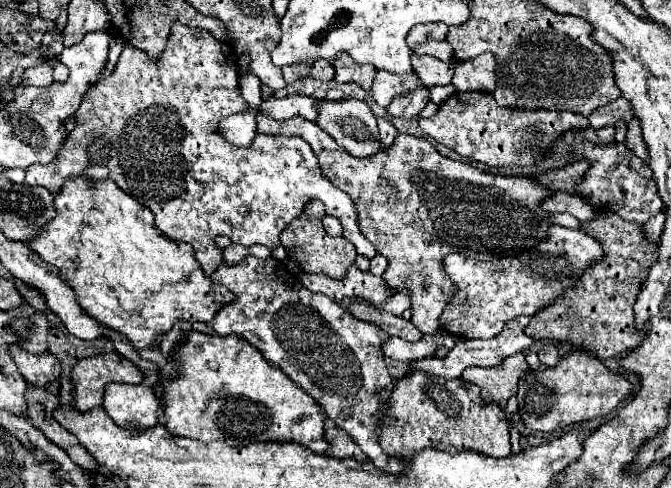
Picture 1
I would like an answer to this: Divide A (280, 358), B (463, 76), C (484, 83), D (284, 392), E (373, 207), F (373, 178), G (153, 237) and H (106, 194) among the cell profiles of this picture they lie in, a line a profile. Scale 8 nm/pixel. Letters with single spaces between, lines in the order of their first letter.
A
B C
D
E F
G H

